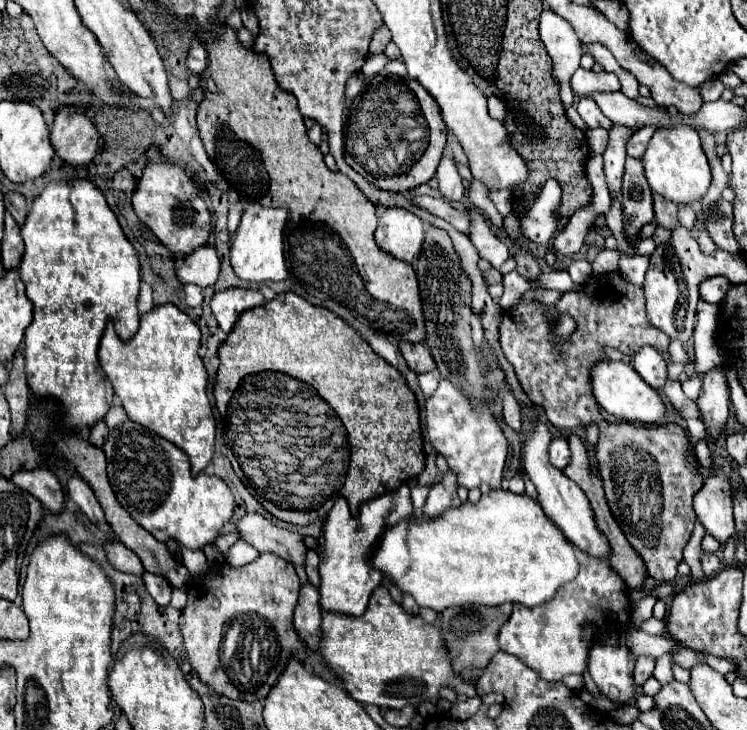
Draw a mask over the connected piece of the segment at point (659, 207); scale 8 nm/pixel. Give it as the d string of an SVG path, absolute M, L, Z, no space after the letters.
M653 194L653 206L655 206L655 218L657 224L671 230L679 226L679 218L677 218L677 206L669 200L661 200L661 196Z

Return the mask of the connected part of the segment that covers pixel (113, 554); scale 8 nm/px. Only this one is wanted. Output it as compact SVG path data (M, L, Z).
M111 542L105 546L107 550L107 556L109 556L109 562L121 570L121 572L127 572L127 574L137 574L137 576L143 576L145 574L145 566L141 564L139 556L129 550L127 546L123 546L121 542Z

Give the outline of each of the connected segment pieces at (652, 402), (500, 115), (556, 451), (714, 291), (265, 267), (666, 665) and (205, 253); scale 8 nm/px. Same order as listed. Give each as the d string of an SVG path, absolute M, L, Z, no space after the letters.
M601 360L591 372L593 382L593 394L601 408L605 408L609 414L627 420L627 422L641 422L641 424L661 424L665 420L665 404L655 388L649 388L635 368L627 362L613 362L613 360Z
M492 95L492 97L488 97L487 103L491 117L503 121L508 113L505 102L503 102L503 100L499 100L496 95Z
M555 438L549 446L549 460L555 468L559 470L565 470L565 466L569 464L571 460L571 452L569 452L569 446L567 446L567 440L565 438Z
M713 276L709 280L705 280L699 286L699 294L703 300L713 302L713 304L721 304L721 300L725 298L727 290L731 288L731 282L725 276Z
M251 202L245 206L241 224L231 244L231 266L241 280L249 282L267 282L267 280L285 280L285 224L289 222L289 210L285 208L265 208L259 202Z
M663 654L661 658L657 658L655 670L653 670L653 678L659 680L661 684L667 684L673 680L673 672L671 672L671 656Z
M203 244L201 248L195 248L189 256L185 256L183 266L177 270L177 276L183 284L199 284L199 286L213 286L219 276L219 256L213 246Z

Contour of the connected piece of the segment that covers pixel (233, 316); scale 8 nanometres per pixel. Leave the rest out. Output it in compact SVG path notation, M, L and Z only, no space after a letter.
M227 288L217 292L211 298L211 310L221 326L221 330L229 332L235 324L235 320L239 318L241 312L263 304L265 298L259 290L251 290L251 288Z

